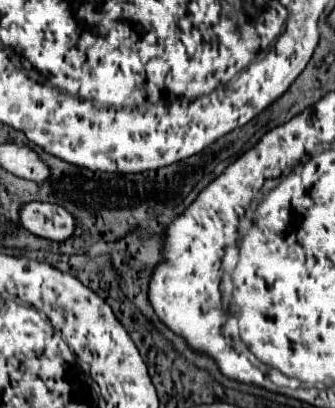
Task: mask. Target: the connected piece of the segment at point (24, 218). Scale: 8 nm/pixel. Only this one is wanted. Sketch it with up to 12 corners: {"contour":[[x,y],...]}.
{"contour":[[33,201],[21,225],[33,235],[65,241],[77,221],[61,205]]}

